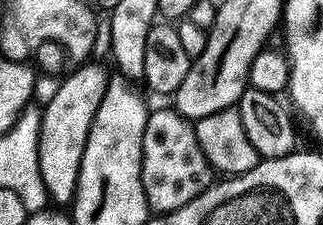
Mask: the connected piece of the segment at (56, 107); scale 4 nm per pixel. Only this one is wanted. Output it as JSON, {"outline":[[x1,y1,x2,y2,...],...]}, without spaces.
{"outline":[[83,63,76,73,71,73,60,80,57,95,42,106,39,122,39,170,41,179,47,188,47,196,52,202,70,206,75,200,75,189,79,186,81,159,85,155,85,147,89,139,91,124,95,118,97,107,105,93,109,80,99,65]]}

